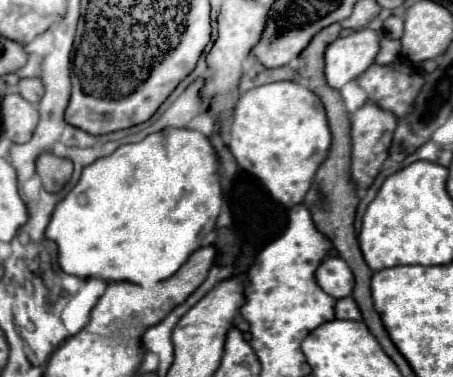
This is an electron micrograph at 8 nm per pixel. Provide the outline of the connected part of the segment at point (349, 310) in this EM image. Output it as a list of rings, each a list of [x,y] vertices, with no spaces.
[[[342,298],[336,302],[336,318],[362,322],[362,314],[360,314],[360,310],[352,298]]]

